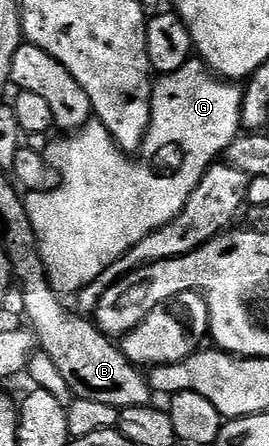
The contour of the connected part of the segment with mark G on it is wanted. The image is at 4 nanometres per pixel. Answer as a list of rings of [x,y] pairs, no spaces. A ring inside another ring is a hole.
[[[190,59],[182,67],[178,67],[178,71],[173,73],[165,73],[155,78],[152,87],[152,118],[150,119],[150,127],[148,134],[144,137],[144,145],[139,151],[139,159],[133,159],[131,156],[124,155],[118,158],[118,150],[112,140],[112,137],[106,131],[106,127],[102,124],[96,123],[91,126],[92,133],[100,140],[100,145],[96,141],[92,141],[87,145],[88,132],[87,128],[78,129],[69,132],[61,141],[53,140],[48,146],[46,152],[46,160],[53,170],[58,174],[58,184],[49,189],[48,192],[37,193],[29,192],[24,197],[24,206],[30,215],[30,223],[34,223],[34,231],[36,238],[40,244],[40,254],[44,260],[44,266],[48,272],[48,282],[52,284],[53,289],[61,295],[79,294],[80,290],[84,288],[85,284],[90,281],[95,281],[109,265],[117,264],[123,258],[128,250],[133,249],[139,241],[146,235],[150,235],[154,230],[161,229],[165,223],[170,219],[174,219],[182,211],[182,207],[186,207],[186,203],[190,199],[190,195],[198,187],[198,183],[204,178],[204,172],[208,170],[211,165],[217,160],[216,157],[223,154],[230,147],[230,143],[241,132],[242,126],[240,123],[240,112],[242,111],[242,99],[244,94],[239,84],[233,83],[228,79],[218,79],[216,74],[199,59]]]

